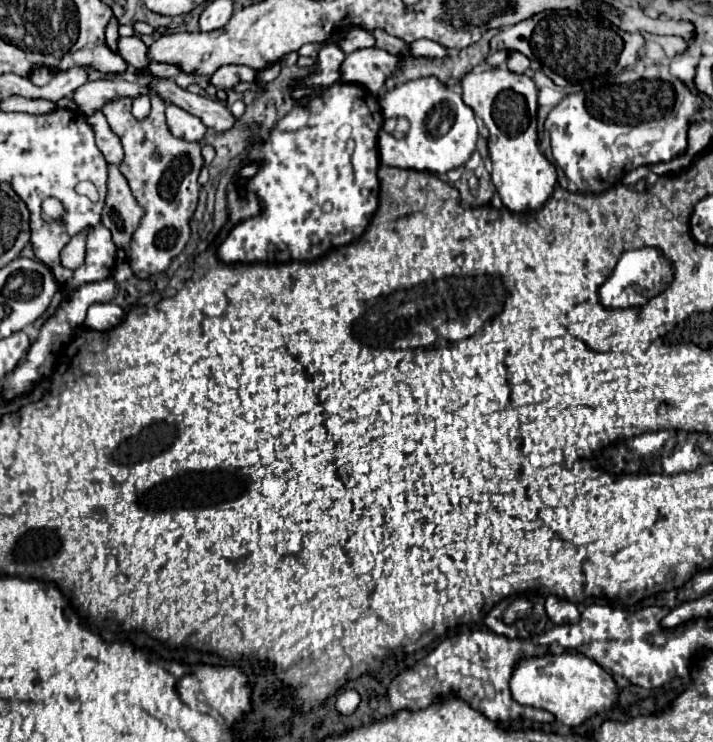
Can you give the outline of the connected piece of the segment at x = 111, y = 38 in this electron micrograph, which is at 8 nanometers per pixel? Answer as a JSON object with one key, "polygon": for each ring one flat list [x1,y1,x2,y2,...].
{"polygon":[[111,18,107,30,105,30,105,36,107,36,107,46,114,52,118,52,117,44,119,42,119,32,117,32,117,20]]}

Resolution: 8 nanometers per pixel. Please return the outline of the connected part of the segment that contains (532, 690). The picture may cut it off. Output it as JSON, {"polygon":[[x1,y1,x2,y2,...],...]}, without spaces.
{"polygon":[[545,654,521,658,511,676,511,692,519,704,549,710,567,726,579,726,589,716,611,708,617,702,617,690,611,674,583,654]]}

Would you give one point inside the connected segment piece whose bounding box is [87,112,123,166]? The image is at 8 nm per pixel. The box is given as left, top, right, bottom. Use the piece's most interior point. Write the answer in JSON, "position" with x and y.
{"position":[108,143]}

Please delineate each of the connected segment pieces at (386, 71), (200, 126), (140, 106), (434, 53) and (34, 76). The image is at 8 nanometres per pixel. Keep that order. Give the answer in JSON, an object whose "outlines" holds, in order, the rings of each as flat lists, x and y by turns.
{"outlines":[[[361,48,351,54,341,64,341,80,359,84,367,88,373,96,379,96,385,82,393,76,403,60,403,54,387,54,381,48]],[[167,104,167,126,173,136,183,138,187,142,201,142,207,132,205,124,197,116,193,116,173,104]],[[143,94,143,98,135,98,135,100,133,100,133,116,135,116,137,120,147,118,149,108,151,108,151,106,149,106,149,96]],[[415,40,409,44,409,54,415,58,445,58,449,50,431,40]],[[45,66,35,68,35,70,31,72,31,76,29,76,29,80,31,80,35,86,45,86,51,78,53,78,53,72,51,72,51,70,47,70]]]}

